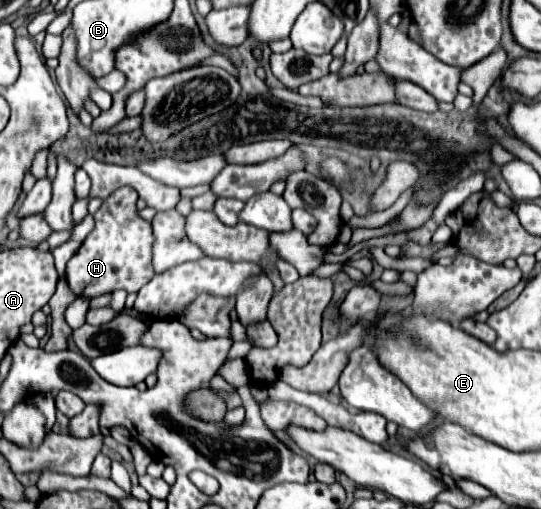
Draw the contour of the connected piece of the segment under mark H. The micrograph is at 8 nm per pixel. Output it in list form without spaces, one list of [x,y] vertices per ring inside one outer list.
[[[123,186],[105,198],[101,208],[93,214],[95,228],[83,240],[77,254],[67,262],[67,282],[77,298],[91,300],[115,290],[137,294],[155,276],[151,264],[151,246],[155,242],[153,228],[151,222],[139,216],[135,206],[137,198],[139,194],[135,188]]]

